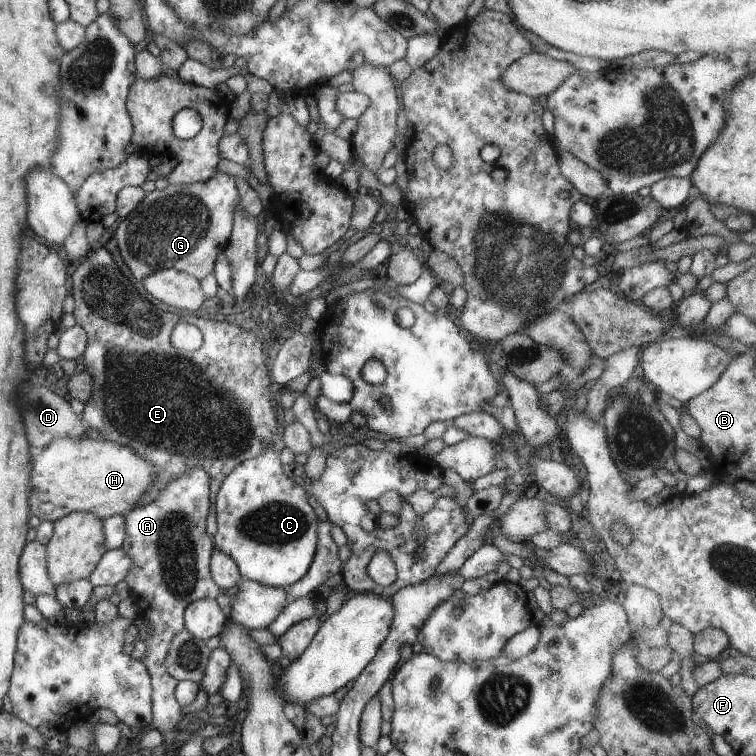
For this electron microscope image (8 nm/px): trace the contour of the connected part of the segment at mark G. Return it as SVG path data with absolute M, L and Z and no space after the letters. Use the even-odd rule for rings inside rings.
M217 171L213 178L209 180L205 180L205 182L196 182L190 185L167 185L167 187L156 190L154 189L151 192L146 193L141 202L133 208L127 216L123 217L123 220L119 222L117 227L115 228L115 232L113 232L113 236L115 237L115 242L117 243L117 248L120 252L120 256L125 262L125 266L129 268L131 274L137 278L137 280L141 280L141 278L145 278L145 276L149 276L149 272L157 272L157 270L163 270L163 268L173 268L176 271L181 271L193 276L198 281L201 280L207 274L213 272L213 261L215 260L215 256L219 254L225 248L225 245L228 241L228 236L230 235L233 223L233 211L238 201L237 189L235 189L235 180L233 180L233 176L227 175L220 171Z

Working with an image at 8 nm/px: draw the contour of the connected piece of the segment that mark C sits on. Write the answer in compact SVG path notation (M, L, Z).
M268 443L254 460L245 460L232 468L216 492L214 512L216 531L212 536L215 549L224 552L237 564L242 577L259 584L285 588L298 581L307 572L316 547L316 526L318 518L307 503L307 490L297 480L283 474L278 454Z

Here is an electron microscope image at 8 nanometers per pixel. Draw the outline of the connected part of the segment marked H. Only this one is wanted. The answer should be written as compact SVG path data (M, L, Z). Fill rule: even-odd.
M63 437L49 441L31 458L29 510L42 521L57 520L70 512L88 512L98 519L125 515L138 504L158 473L129 447L115 441Z

